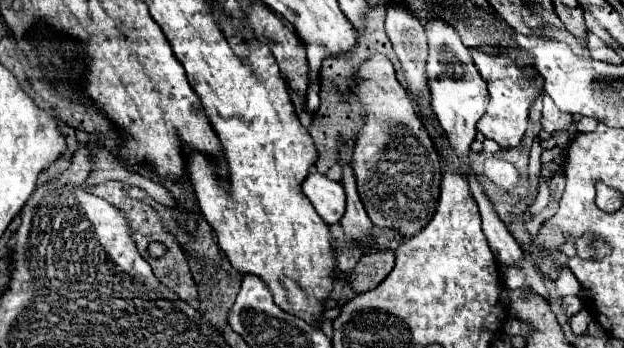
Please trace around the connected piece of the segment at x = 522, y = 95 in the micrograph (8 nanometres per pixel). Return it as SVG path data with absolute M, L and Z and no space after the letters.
M471 50L471 56L489 90L489 106L487 112L477 122L477 130L483 132L485 138L495 140L503 148L517 148L527 130L529 106L535 102L535 98L543 94L541 76L533 74L531 68L529 70L517 68L515 62L507 56L487 56L485 52L479 50Z

